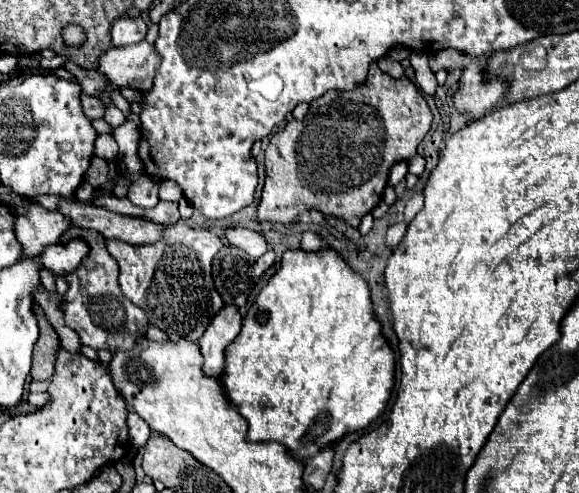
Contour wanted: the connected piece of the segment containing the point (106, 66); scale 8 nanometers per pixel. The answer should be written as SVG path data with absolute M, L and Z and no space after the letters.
M140 41L128 47L112 47L100 55L96 71L102 73L114 87L132 87L146 91L152 87L152 77L160 59L154 45Z

